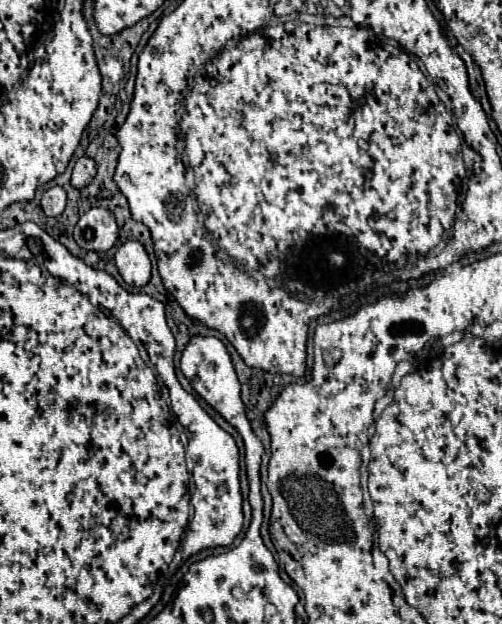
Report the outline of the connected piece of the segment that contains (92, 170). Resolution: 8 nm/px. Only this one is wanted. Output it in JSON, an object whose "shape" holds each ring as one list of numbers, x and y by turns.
{"shape":[[82,156,76,160,74,170,72,170,72,186,74,188,84,188,90,184,90,180,96,174,96,162,90,156]]}

